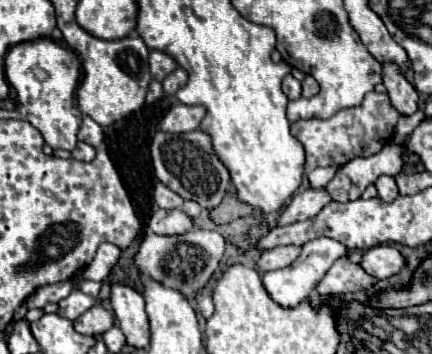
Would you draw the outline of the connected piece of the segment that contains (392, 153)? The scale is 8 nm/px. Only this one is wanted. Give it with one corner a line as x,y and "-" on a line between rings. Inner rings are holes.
390,142
390,144
386,144
386,146
382,148
380,154
374,154
374,156
368,156
368,158
364,158
364,156
352,158
352,160
346,162
342,168
338,168
336,176
328,182
326,190
328,190
330,198
332,198
334,202
358,200
358,198
362,196
362,192
366,190
366,186
374,184
382,174
388,174
388,176
400,174
400,172
402,172
402,158
400,158
400,154
402,154
402,148
400,148
398,144
394,144
394,142

